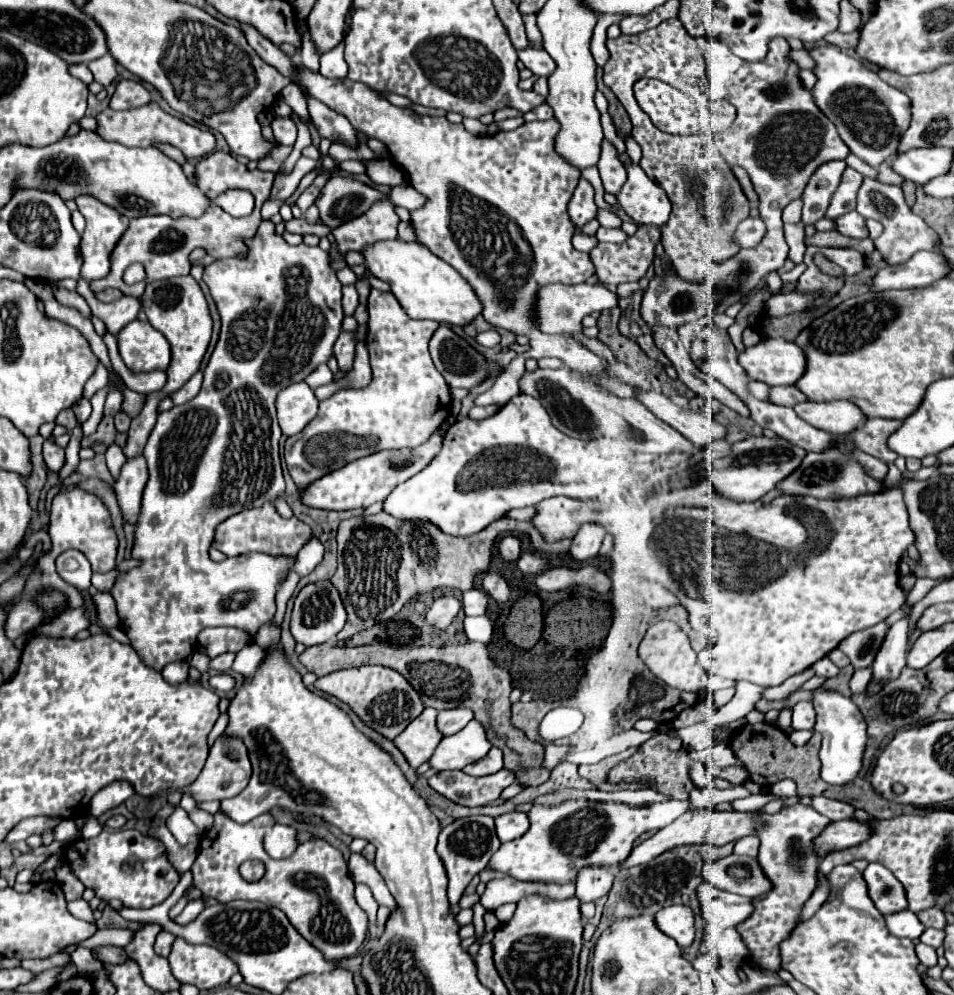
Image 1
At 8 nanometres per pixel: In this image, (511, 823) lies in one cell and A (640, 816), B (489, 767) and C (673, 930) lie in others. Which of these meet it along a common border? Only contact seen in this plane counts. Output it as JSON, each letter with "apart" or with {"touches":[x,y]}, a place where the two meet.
{"A":{"touches":[523,834]},"B":"apart","C":"apart"}

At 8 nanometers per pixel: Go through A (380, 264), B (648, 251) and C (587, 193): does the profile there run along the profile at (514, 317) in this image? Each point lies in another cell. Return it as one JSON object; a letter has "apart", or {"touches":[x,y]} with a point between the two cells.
{"A":{"touches":[458,272]},"B":{"touches":[591,262]},"C":{"touches":[567,204]}}

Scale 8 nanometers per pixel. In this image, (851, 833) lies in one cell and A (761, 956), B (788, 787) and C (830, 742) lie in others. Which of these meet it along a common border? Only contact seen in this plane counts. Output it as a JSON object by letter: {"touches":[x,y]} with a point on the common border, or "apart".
{"A":{"touches":[816,836]},"B":"apart","C":"apart"}

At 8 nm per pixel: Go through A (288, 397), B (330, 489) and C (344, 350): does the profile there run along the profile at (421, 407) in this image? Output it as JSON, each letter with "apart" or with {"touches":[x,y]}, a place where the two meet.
{"A":{"touches":[308,423]},"B":{"touches":[346,464]},"C":{"touches":[365,333]}}

